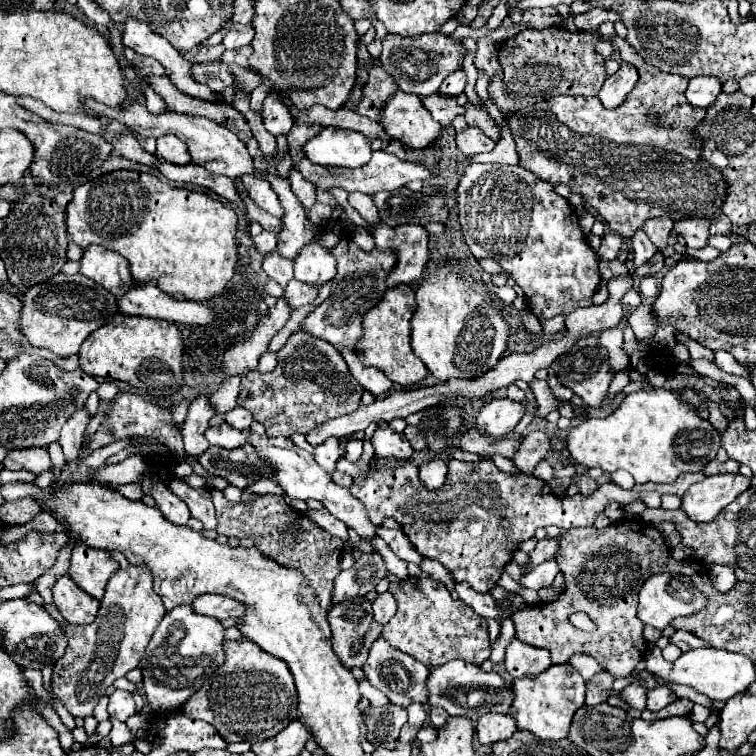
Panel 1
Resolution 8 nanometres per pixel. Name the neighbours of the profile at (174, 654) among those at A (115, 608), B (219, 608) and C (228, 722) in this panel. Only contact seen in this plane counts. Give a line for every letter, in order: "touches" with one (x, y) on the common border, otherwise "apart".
A: touches (150, 638)
B: touches (204, 615)
C: touches (209, 675)

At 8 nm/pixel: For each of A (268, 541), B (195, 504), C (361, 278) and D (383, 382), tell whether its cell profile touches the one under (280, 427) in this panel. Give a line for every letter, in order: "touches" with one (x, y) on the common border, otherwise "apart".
A: apart
B: apart
C: touches (319, 337)
D: touches (350, 371)

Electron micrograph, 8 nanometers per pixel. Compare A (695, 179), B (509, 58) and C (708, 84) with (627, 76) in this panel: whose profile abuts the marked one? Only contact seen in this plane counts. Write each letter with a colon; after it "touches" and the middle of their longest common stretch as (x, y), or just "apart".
A: touches (628, 94)
B: touches (602, 86)
C: apart

